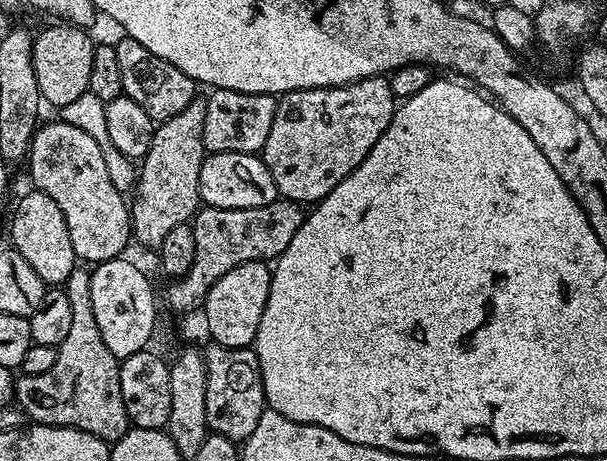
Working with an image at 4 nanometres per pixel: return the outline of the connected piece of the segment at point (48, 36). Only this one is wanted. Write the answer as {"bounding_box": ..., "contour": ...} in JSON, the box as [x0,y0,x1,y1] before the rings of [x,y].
{"bounding_box":[31,22,96,110],"contour":[[[66,22],[52,23],[52,28],[44,30],[40,36],[34,37],[31,49],[33,50],[33,74],[37,74],[37,90],[44,105],[52,104],[55,110],[69,105],[77,98],[88,93],[89,73],[93,70],[93,54],[95,53],[96,41],[91,40],[91,32],[77,28]]]}

